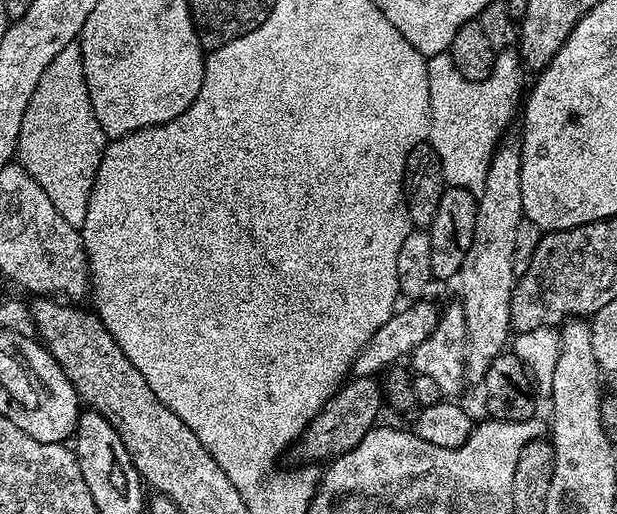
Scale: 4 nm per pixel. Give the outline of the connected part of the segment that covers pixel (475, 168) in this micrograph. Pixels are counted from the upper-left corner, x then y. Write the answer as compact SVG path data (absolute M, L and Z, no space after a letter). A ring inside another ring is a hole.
M512 48L496 54L489 77L481 81L462 77L453 65L450 52L428 58L430 133L427 139L441 157L443 178L448 186L482 194L493 158L502 142L500 139L514 115L516 118L524 90L523 71L522 56Z

